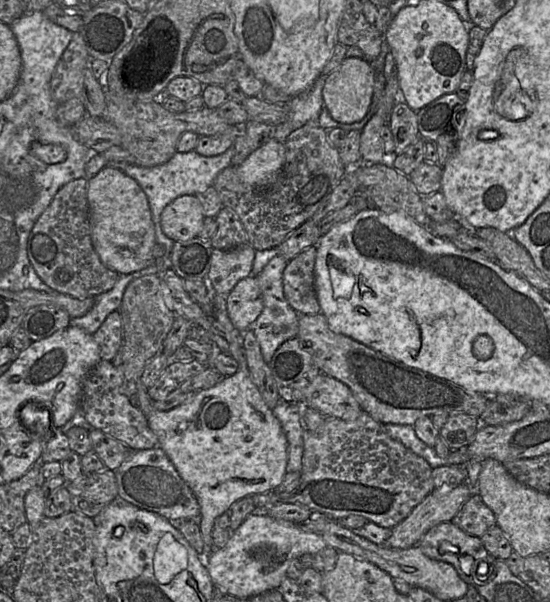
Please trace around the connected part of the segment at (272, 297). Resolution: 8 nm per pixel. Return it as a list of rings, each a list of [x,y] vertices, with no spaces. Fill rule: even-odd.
[[[281,255],[274,256],[256,276],[259,284],[263,310],[249,327],[253,331],[264,361],[270,363],[275,351],[288,339],[295,338],[299,331],[299,314],[289,305],[283,291],[283,272],[288,261]]]

